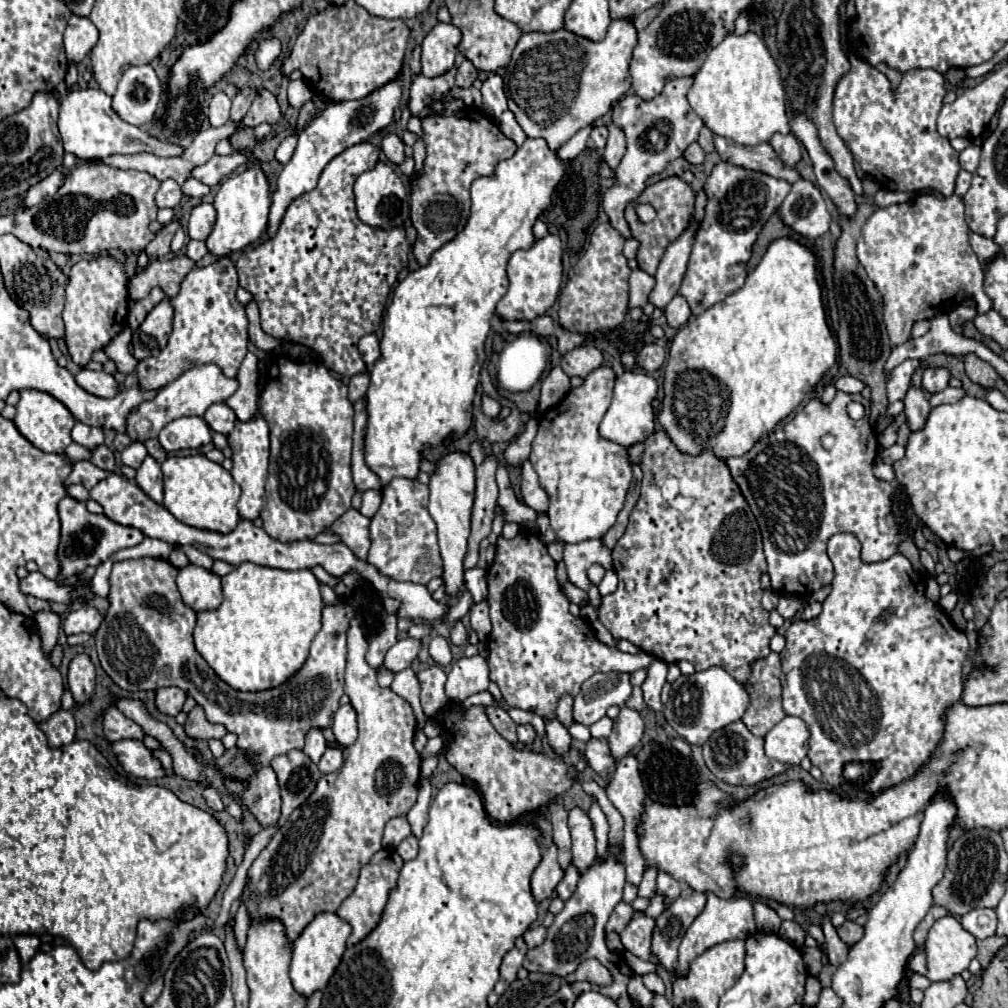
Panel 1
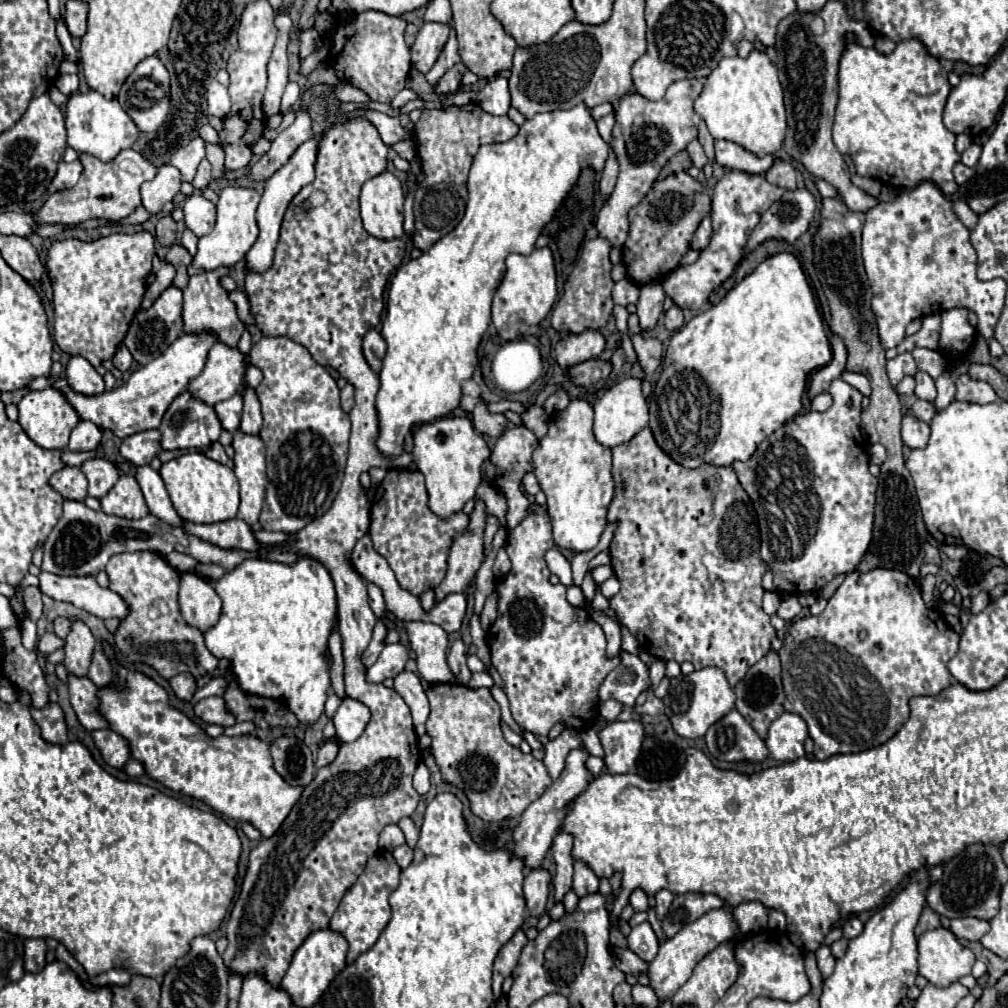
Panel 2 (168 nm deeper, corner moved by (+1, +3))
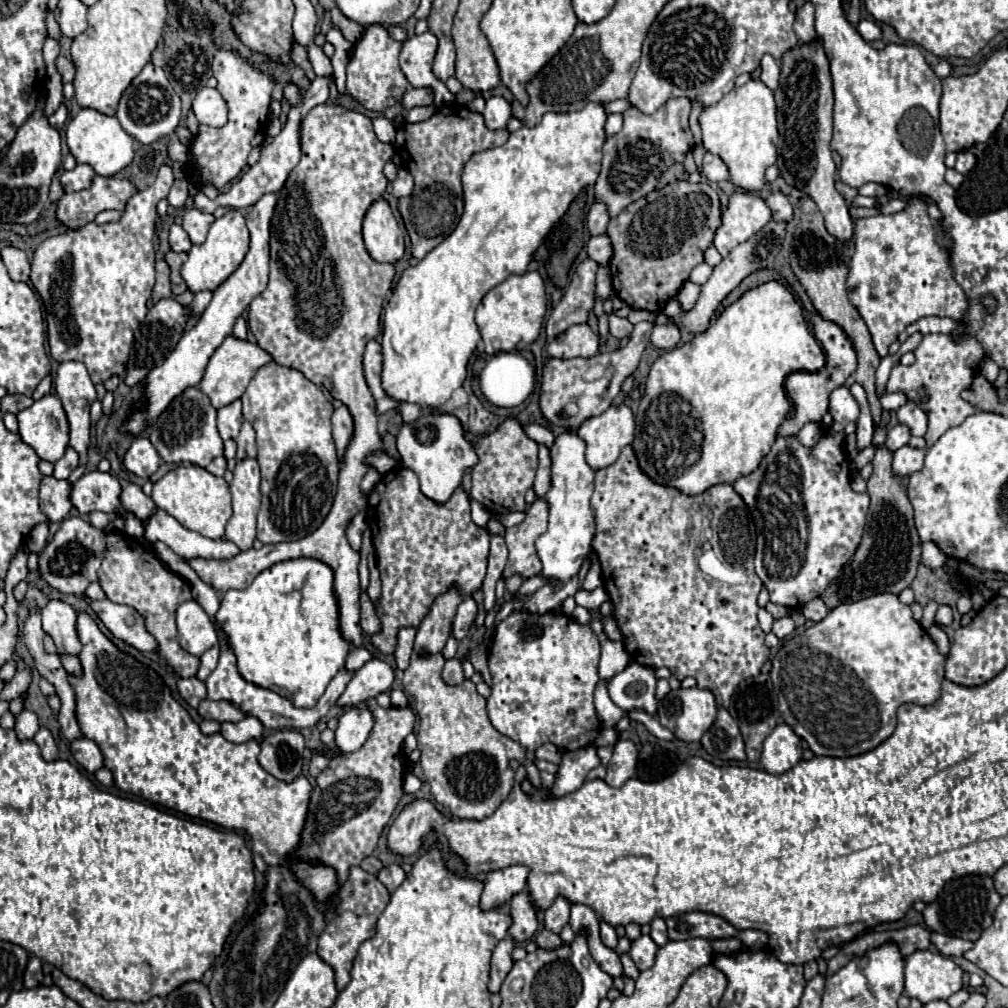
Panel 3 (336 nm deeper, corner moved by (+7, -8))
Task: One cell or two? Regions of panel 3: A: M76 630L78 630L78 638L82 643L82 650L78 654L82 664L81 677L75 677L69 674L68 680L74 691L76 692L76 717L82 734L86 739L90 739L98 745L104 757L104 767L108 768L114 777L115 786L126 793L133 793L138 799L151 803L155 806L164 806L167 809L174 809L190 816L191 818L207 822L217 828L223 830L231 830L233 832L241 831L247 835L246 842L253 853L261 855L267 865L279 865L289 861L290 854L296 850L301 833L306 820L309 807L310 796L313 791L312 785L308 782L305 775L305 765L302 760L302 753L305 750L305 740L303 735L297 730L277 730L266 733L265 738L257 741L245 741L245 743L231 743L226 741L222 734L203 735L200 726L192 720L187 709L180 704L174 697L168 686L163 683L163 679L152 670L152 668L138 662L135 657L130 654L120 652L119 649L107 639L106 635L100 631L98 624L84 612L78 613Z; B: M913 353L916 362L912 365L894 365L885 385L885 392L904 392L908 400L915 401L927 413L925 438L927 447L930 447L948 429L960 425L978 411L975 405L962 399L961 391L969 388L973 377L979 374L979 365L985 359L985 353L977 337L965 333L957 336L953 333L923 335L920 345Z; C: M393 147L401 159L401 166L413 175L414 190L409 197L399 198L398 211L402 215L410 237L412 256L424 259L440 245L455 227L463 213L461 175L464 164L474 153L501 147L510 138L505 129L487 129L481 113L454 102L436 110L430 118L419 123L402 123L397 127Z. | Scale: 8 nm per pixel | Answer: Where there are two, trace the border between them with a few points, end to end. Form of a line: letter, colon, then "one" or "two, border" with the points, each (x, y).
A: two, border (260, 741), (257, 761), (265, 770), (286, 782), (290, 782), (304, 773)
B: one
C: one

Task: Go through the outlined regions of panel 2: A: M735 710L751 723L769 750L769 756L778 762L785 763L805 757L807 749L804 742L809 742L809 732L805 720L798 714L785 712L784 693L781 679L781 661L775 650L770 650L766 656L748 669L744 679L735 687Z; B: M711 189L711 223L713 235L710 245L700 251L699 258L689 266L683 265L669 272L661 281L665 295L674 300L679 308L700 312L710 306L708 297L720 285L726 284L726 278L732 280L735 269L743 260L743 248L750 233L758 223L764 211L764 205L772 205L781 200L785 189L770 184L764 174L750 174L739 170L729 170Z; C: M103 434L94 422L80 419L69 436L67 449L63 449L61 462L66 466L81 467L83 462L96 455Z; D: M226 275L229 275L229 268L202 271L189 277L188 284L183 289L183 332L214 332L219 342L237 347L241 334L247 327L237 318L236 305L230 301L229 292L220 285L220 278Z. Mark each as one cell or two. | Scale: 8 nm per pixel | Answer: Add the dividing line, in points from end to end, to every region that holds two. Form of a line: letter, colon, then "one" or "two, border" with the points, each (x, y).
A: two, border (784, 710), (768, 727), (765, 740)
B: one
C: two, border (67, 449), (73, 452), (95, 451)
D: one

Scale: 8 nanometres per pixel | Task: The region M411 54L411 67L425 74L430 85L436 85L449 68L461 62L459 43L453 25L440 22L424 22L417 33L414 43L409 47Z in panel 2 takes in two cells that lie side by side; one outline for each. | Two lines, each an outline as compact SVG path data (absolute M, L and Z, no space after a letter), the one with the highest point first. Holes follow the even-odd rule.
M424 22L417 33L414 43L409 47L411 54L411 67L418 72L427 74L440 57L448 37L450 24L440 22Z
M451 24L450 29L450 35L443 50L441 50L440 57L436 59L436 63L425 76L430 85L436 85L438 79L440 79L449 68L461 62L457 35L455 28L453 28Z

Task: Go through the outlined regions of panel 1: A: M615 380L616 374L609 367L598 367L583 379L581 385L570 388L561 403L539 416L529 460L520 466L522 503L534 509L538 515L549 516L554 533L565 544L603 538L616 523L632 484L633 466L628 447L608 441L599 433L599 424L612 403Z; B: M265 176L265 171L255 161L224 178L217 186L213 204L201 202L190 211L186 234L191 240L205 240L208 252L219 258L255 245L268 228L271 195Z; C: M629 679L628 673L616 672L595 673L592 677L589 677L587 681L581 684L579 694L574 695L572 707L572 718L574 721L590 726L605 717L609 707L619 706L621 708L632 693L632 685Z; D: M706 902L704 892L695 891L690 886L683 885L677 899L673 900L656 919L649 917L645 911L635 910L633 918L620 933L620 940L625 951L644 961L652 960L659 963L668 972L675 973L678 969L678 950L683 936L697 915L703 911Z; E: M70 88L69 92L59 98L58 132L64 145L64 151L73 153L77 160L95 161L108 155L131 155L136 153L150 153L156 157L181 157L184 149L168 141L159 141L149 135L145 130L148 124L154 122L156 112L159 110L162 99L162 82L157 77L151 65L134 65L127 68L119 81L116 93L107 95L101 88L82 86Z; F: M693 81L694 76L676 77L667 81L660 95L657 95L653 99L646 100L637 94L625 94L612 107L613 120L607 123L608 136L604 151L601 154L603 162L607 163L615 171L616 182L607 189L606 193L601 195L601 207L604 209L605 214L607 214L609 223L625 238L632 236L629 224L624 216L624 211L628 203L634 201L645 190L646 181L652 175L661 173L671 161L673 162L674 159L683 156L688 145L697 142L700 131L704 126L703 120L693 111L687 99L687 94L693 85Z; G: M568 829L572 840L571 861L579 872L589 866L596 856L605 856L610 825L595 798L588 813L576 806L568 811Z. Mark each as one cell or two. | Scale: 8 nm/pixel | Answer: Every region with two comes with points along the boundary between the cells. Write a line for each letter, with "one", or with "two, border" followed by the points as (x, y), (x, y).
A: two, border (530, 459), (540, 487), (547, 495), (548, 507), (546, 514)
B: two, border (213, 204), (215, 222), (206, 240)
C: one
D: two, border (656, 919), (649, 946), (652, 959)
E: two, border (112, 96), (111, 108), (123, 120), (144, 128)
F: two, border (612, 121), (623, 131), (626, 137), (625, 152), (614, 170)
G: two, border (588, 813), (587, 816), (592, 823), (595, 837), (595, 851), (598, 855)

